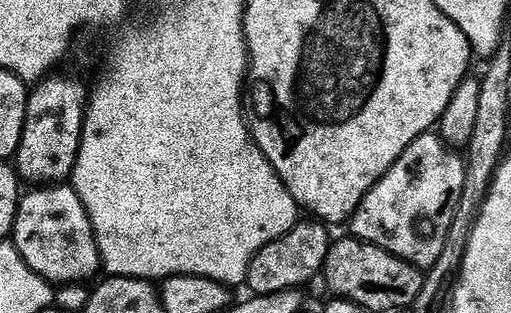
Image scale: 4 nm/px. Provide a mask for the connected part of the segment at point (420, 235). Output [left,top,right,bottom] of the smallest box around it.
[351,131,467,270]

